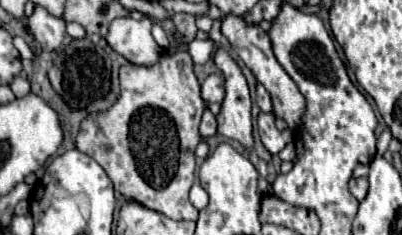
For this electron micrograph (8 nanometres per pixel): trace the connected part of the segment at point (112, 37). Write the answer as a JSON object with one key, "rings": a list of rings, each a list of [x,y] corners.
{"rings":[[[143,16],[143,20],[117,18],[109,24],[109,32],[105,36],[107,44],[127,58],[131,64],[151,66],[163,56],[163,48],[151,36],[153,18]]]}

